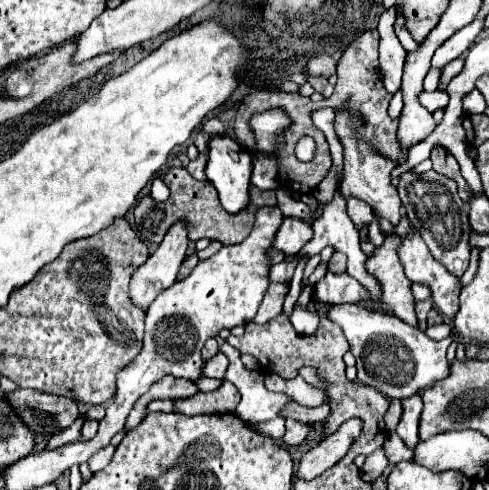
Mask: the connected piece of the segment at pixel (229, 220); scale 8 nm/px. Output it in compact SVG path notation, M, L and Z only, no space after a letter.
M171 168L167 174L165 174L165 184L169 186L171 190L171 196L165 200L165 202L155 202L151 196L143 196L139 200L139 204L133 208L133 216L135 216L135 226L137 226L137 232L139 236L143 236L145 240L153 242L153 244L159 244L163 240L163 236L167 234L167 230L179 222L179 220L185 220L189 216L195 214L195 240L199 238L209 238L209 240L219 240L221 244L237 244L241 242L251 226L253 226L253 220L255 220L255 210L269 204L277 204L275 200L275 190L259 190L251 184L251 200L245 208L245 212L239 212L239 214L229 214L221 208L219 204L219 198L217 198L217 190L211 182L199 182L195 180L193 176L189 176L189 172L185 168Z

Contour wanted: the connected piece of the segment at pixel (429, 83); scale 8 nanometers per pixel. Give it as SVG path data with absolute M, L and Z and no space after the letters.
M431 68L423 82L424 90L428 91L428 92L433 92L433 91L437 90L440 75L441 75L441 70Z

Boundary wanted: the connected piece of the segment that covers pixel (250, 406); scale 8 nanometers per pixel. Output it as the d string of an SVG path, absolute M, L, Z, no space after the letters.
M225 342L221 346L221 352L229 358L229 372L225 374L225 378L229 378L229 382L233 382L241 394L235 416L239 416L243 422L255 426L257 422L271 420L287 402L291 402L291 398L285 394L269 392L265 388L265 374L261 374L259 370L247 370L239 358L241 354L237 348Z

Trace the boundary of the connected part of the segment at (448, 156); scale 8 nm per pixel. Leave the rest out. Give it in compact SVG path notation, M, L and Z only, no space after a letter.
M435 148L431 152L431 160L433 160L433 170L437 170L437 172L441 172L441 174L445 174L457 182L457 186L461 188L461 198L467 202L471 198L471 190L469 190L467 182L463 180L461 172L459 172L459 164L453 158L453 154L447 152L445 148Z

